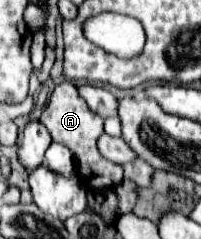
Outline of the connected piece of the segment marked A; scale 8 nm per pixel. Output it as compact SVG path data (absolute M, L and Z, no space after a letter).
M63 81L55 87L47 107L41 113L39 119L47 131L51 133L55 143L65 145L77 159L77 175L81 179L91 179L91 181L83 181L83 185L91 191L105 191L111 187L117 187L123 181L123 167L115 165L111 161L107 161L99 149L97 149L97 139L103 135L103 119L99 115L95 115L87 103L81 99L81 95L77 93L77 87L69 81Z

